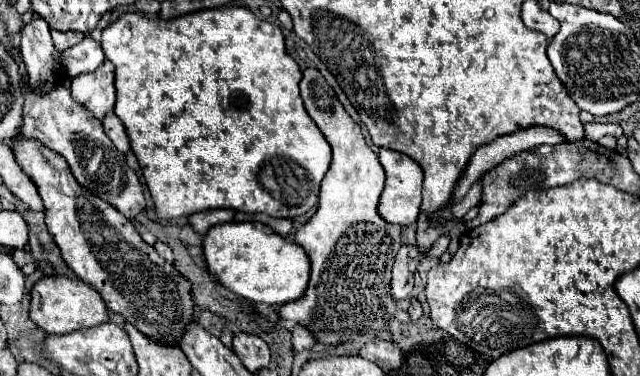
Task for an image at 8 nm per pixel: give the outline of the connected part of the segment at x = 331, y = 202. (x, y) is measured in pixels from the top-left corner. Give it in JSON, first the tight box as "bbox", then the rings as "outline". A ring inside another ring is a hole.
{"bbox":[279,68,401,344],"outline":[[[307,68],[301,80],[301,96],[305,102],[307,114],[321,128],[327,142],[333,148],[331,166],[321,182],[319,192],[319,208],[317,212],[295,232],[293,240],[301,244],[311,260],[311,280],[307,292],[301,300],[289,302],[279,310],[279,316],[289,324],[303,324],[311,332],[315,332],[317,340],[323,344],[347,344],[357,340],[361,334],[379,334],[387,328],[387,320],[395,314],[395,300],[389,290],[391,266],[397,250],[401,248],[401,228],[387,224],[377,214],[377,202],[383,192],[385,172],[377,158],[377,154],[365,142],[359,124],[345,112],[333,88],[325,82],[319,70]]]}

